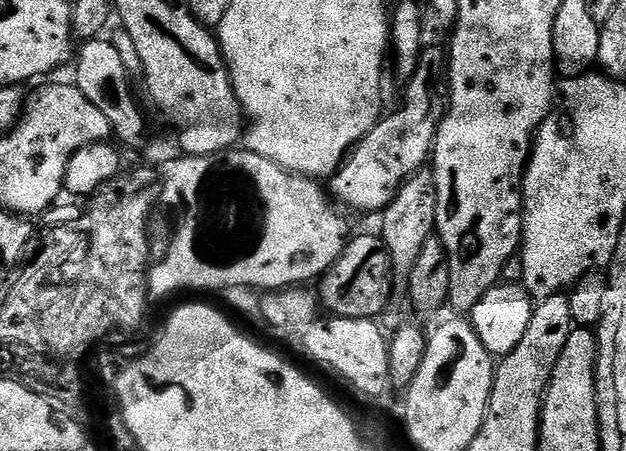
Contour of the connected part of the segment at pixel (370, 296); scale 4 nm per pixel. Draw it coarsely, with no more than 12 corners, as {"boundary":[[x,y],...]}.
{"boundary":[[377,235],[353,236],[319,280],[329,314],[373,320],[390,299]]}

